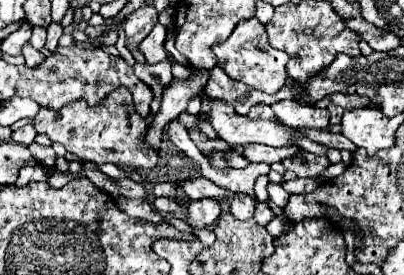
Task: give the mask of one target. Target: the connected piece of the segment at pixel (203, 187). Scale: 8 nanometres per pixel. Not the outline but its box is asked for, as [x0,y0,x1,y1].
[178,176,228,200]

